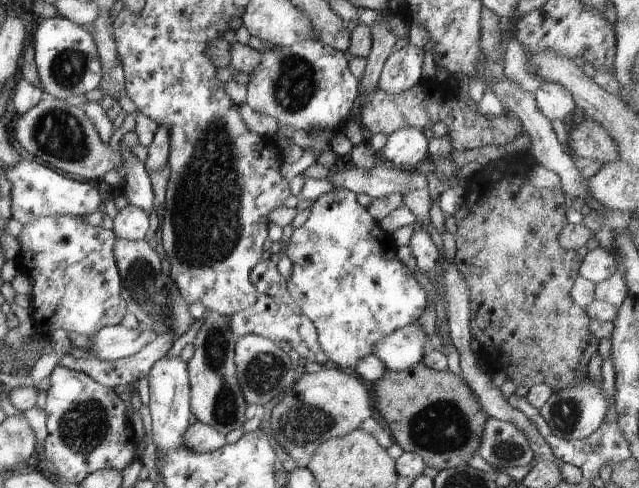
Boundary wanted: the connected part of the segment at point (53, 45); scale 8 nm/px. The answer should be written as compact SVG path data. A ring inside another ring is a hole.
M55 16L43 19L36 30L30 31L30 40L34 49L35 66L45 95L65 101L71 95L81 96L99 88L102 65L95 40L87 28L67 18Z

